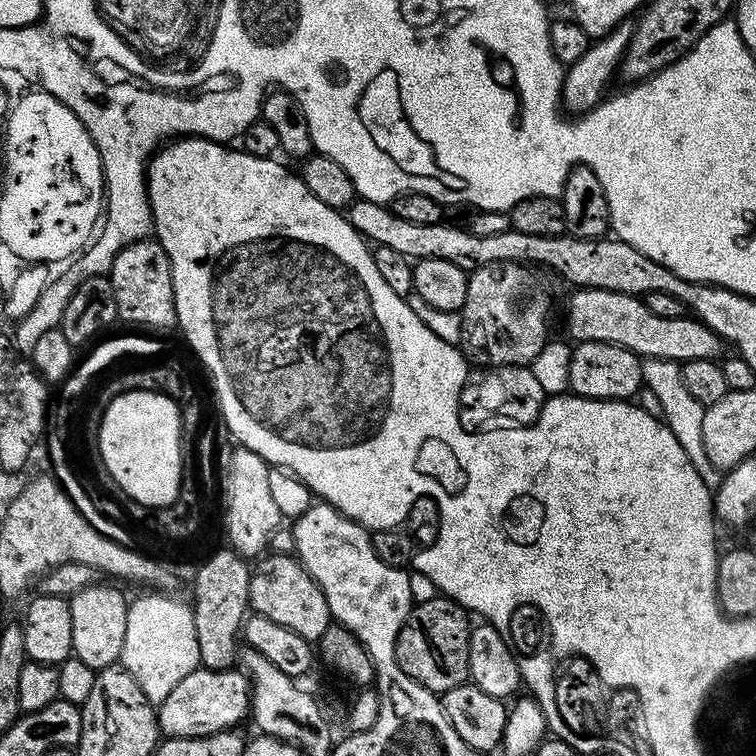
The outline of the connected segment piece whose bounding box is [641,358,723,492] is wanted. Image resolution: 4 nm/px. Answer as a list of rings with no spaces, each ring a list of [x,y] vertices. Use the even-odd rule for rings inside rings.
[[[650,359],[641,361],[643,366],[643,385],[652,392],[661,410],[663,423],[668,425],[669,430],[678,438],[679,445],[686,451],[691,465],[698,472],[707,488],[715,492],[720,488],[723,473],[713,466],[706,455],[705,446],[702,445],[702,418],[704,417],[705,405],[700,404],[682,382],[680,364],[668,359]]]

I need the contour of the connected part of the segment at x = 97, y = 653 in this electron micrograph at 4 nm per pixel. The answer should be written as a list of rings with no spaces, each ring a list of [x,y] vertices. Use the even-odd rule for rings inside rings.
[[[100,582],[81,589],[70,597],[70,619],[74,626],[75,659],[86,662],[94,669],[110,668],[119,661],[122,642],[126,642],[126,614],[129,597],[124,597],[116,588],[107,588]]]

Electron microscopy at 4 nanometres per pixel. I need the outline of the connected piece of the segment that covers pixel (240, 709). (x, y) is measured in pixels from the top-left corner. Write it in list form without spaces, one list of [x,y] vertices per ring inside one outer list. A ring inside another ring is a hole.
[[[197,666],[193,672],[186,674],[170,694],[158,706],[160,712],[160,728],[165,737],[169,736],[208,736],[212,732],[223,732],[237,727],[240,719],[247,717],[250,712],[250,685],[248,677],[240,670],[225,670],[211,672],[209,668]]]

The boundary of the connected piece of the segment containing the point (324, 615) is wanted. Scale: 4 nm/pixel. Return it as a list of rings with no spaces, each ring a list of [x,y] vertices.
[[[295,555],[267,556],[259,561],[261,564],[257,568],[255,565],[251,569],[248,599],[251,611],[257,616],[270,618],[270,622],[278,622],[278,626],[286,626],[286,630],[294,630],[294,634],[310,642],[320,641],[333,619],[318,582],[314,582]]]

